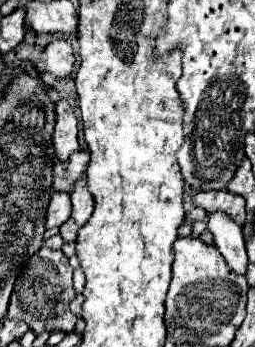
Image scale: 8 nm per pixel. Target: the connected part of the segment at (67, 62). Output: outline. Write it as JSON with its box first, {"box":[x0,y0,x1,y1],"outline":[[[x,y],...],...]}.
{"box":[41,39,75,79],"outline":[[[57,39],[51,41],[43,53],[41,53],[41,63],[43,69],[59,79],[69,77],[73,71],[73,63],[75,63],[75,55],[73,55],[73,47],[67,39]]]}

